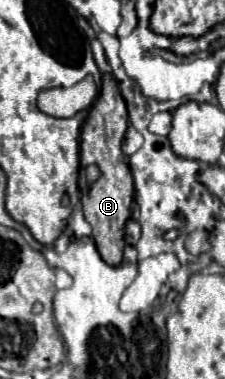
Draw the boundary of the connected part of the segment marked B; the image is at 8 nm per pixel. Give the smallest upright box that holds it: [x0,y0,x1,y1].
[79,76,135,266]

